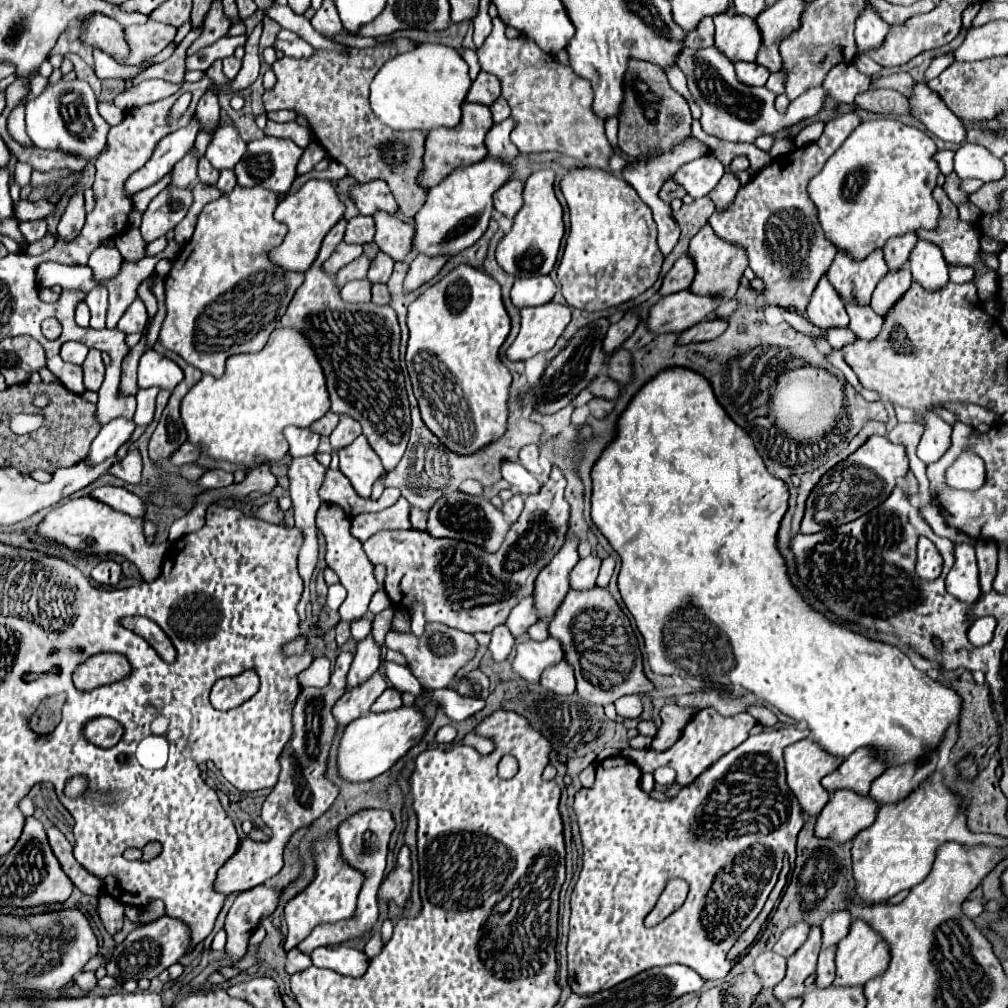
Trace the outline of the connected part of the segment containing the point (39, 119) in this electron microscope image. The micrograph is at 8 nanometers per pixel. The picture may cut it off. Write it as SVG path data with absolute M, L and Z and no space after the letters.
M60 81L48 85L46 91L26 105L26 133L40 149L60 149L90 161L106 149L110 125L98 113L98 99L86 81Z

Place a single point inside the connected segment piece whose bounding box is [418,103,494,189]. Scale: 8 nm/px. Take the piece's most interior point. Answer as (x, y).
(447, 150)

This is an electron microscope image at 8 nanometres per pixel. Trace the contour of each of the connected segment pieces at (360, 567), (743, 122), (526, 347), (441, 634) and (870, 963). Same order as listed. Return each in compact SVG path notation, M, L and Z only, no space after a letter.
M326 547L326 563L340 577L347 596L338 609L340 621L352 623L364 617L370 597L380 585L374 579L374 565L366 553L338 553L338 547Z
M718 47L706 49L682 49L676 59L678 67L684 71L688 79L688 89L694 101L702 109L702 129L708 135L714 135L722 141L746 141L754 143L758 135L774 135L780 129L789 128L803 120L815 116L823 106L826 92L822 86L805 91L800 97L791 101L784 114L778 113L774 107L774 93L766 87L750 87L742 85L734 73L734 63L726 61Z
M552 301L542 307L526 307L520 315L520 333L506 351L510 361L526 361L540 351L552 349L570 323L570 309Z
M428 623L422 637L414 637L412 633L400 633L400 631L390 629L386 633L386 647L400 651L408 659L408 667L410 667L412 675L420 681L420 685L424 689L442 689L454 681L456 673L468 661L472 661L472 657L476 655L476 649L478 649L478 641L470 633L450 629L442 623Z
M852 921L850 933L836 947L836 979L838 987L866 985L886 971L890 953L886 943L864 921Z

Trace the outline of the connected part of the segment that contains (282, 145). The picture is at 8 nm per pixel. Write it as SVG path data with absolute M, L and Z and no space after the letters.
M262 137L262 139L250 141L246 155L234 167L234 173L238 177L238 185L240 187L262 185L274 193L286 193L290 189L294 177L296 177L296 163L298 163L300 155L302 155L302 149L290 139Z

